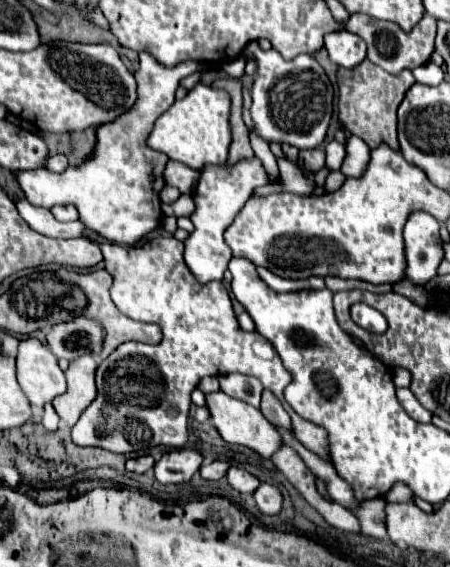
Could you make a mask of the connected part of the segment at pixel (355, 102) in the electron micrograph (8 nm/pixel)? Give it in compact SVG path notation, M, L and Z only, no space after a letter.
M368 58L356 68L340 68L338 70L338 110L340 122L352 134L360 136L370 148L378 148L380 144L388 144L392 150L400 152L396 138L396 108L400 106L406 90L414 84L414 76L410 70L402 70L402 74L386 74L380 66L374 66Z

